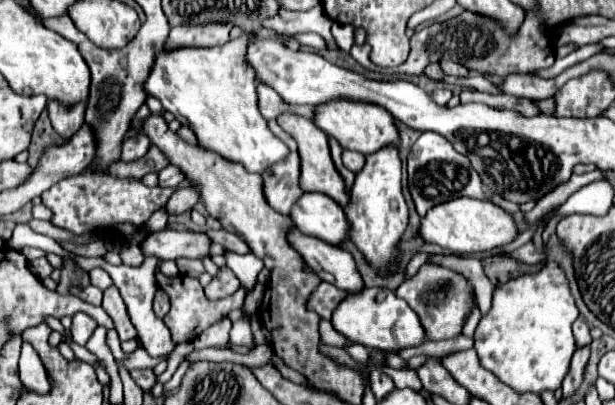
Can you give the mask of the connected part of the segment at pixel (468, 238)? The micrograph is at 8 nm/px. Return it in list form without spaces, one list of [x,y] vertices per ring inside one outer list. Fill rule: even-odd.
[[[456,198],[438,206],[432,206],[426,216],[422,216],[420,220],[420,228],[418,234],[424,242],[428,244],[436,244],[440,248],[444,248],[446,252],[454,252],[454,254],[482,254],[482,252],[490,252],[494,248],[502,248],[506,244],[510,244],[518,230],[514,226],[514,220],[508,212],[504,212],[500,206],[496,206],[494,202],[484,202],[478,198]]]

